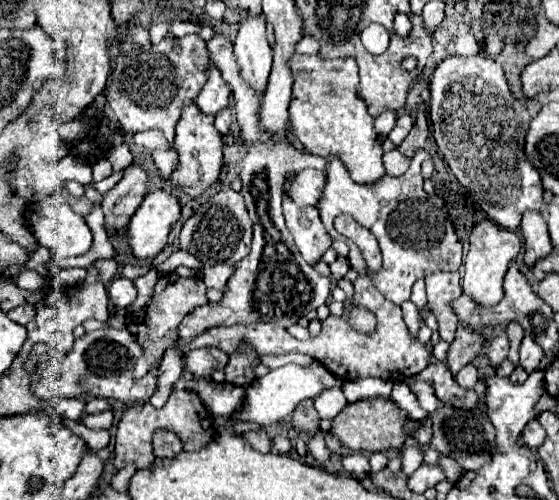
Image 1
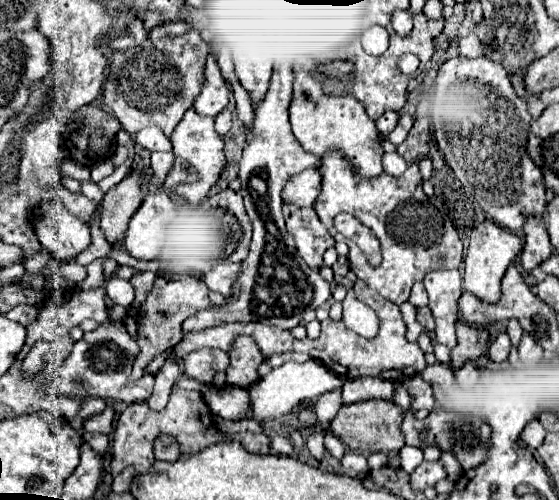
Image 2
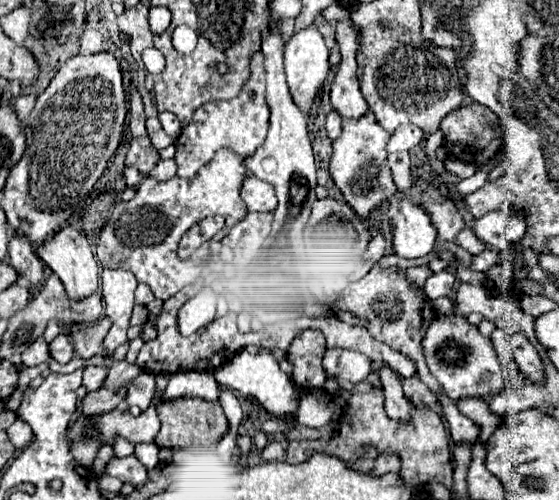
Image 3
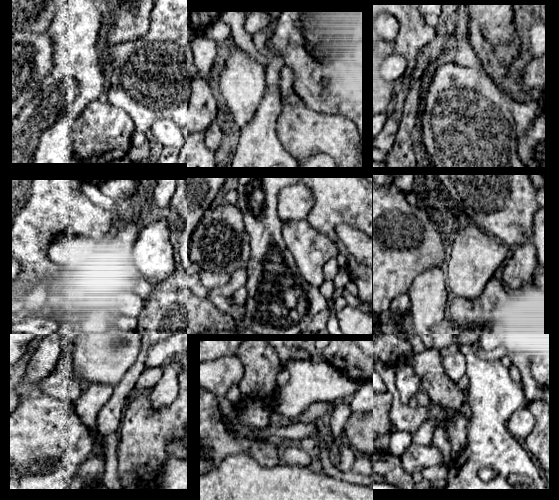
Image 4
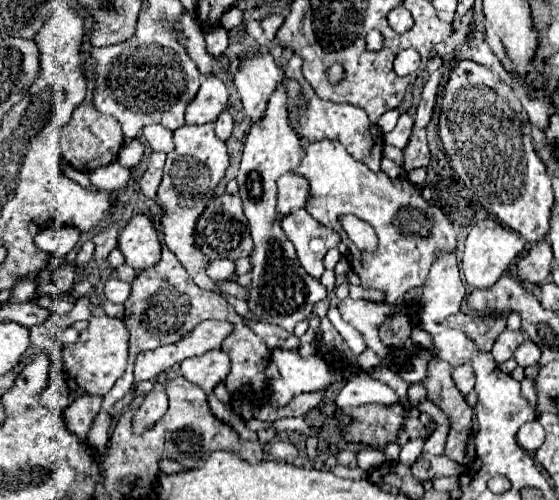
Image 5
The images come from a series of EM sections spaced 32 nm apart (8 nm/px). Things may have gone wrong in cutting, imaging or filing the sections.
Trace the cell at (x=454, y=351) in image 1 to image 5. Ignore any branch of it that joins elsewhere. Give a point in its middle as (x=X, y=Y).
(x=483, y=332)

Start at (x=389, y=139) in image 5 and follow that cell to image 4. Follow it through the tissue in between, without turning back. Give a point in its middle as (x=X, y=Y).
(x=384, y=141)

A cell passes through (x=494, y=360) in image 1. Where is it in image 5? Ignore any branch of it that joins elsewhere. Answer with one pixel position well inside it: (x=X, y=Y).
(x=503, y=350)

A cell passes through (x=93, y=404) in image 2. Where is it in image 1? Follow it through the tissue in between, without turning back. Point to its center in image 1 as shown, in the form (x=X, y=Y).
(x=98, y=405)

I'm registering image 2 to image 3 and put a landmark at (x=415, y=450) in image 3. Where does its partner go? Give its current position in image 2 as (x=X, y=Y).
(x=141, y=443)

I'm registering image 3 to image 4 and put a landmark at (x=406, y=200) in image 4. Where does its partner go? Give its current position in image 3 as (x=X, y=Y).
(x=134, y=198)

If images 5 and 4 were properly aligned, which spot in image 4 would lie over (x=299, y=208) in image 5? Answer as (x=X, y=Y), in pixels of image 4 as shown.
(x=298, y=219)

